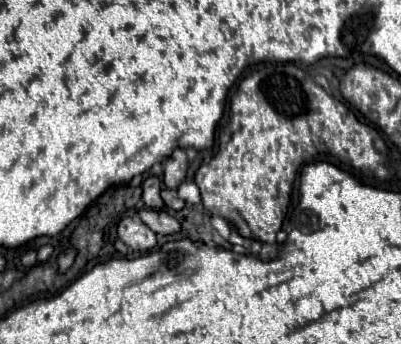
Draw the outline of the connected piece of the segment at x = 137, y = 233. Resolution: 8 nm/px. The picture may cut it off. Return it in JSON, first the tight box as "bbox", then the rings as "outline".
{"bbox":[117,216,157,252],"outline":[[[131,216],[123,218],[119,222],[117,232],[119,232],[119,238],[135,252],[147,252],[157,244],[155,232],[147,224],[143,224],[139,218],[131,218]]]}

